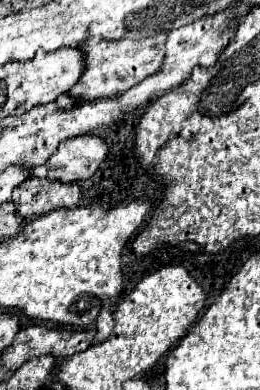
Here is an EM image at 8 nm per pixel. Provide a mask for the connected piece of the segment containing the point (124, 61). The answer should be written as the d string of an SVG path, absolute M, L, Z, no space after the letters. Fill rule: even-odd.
M165 34L149 36L143 40L105 40L101 36L91 36L83 40L77 48L85 54L85 70L79 82L69 90L73 96L81 98L101 98L101 96L113 96L119 92L125 92L145 80L147 76L159 72L159 66L163 62L163 48L165 48Z

